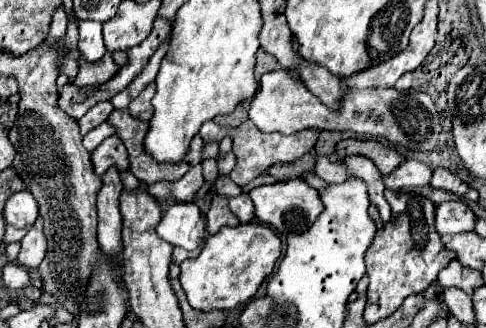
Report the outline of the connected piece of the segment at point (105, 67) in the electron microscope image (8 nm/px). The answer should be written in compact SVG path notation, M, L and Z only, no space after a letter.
M104 53L104 57L100 61L96 61L96 65L88 65L88 61L78 61L78 65L80 65L80 71L78 71L76 79L72 81L78 87L102 85L118 71L118 65L114 63L110 53Z

